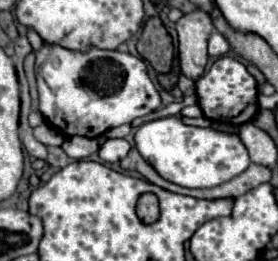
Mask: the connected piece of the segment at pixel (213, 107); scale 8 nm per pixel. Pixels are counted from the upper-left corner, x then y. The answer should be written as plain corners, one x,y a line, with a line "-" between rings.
220,57
212,63
212,67
196,81
194,93
198,97
198,105
204,113
204,117
212,119
234,119
236,115
246,121
252,121
258,113
258,85
256,79
248,73
246,65
242,65
238,59
232,57

